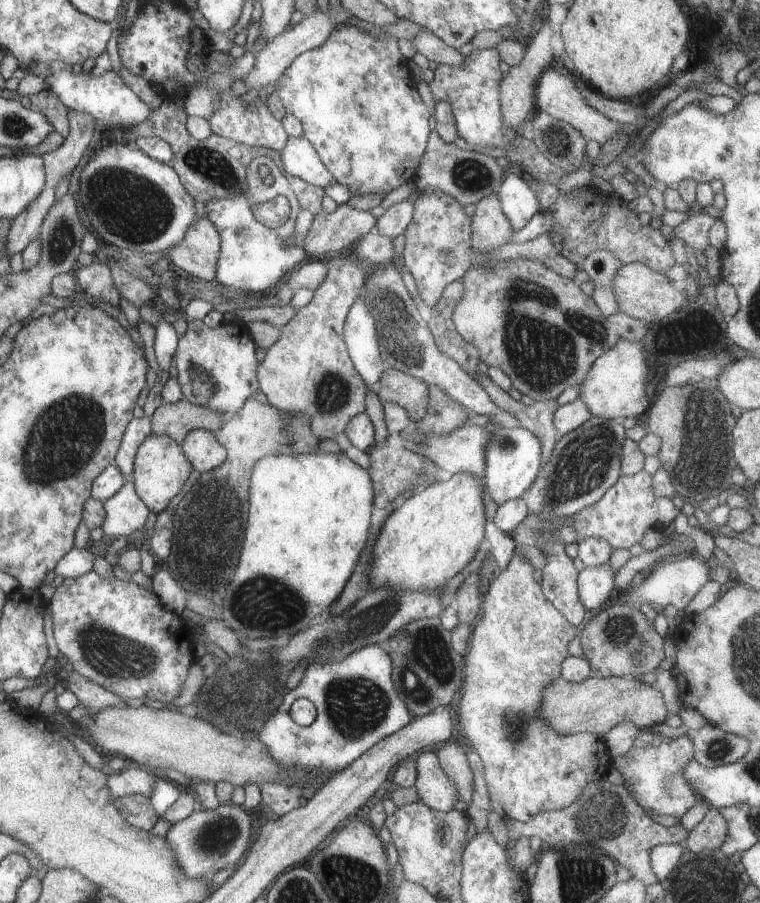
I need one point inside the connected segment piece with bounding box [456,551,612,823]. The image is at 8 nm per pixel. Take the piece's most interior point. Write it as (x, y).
(518, 648)

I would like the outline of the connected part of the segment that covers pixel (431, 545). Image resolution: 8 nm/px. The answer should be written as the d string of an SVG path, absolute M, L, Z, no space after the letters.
M458 473L452 475L450 480L436 481L418 490L416 494L406 497L405 501L377 528L372 548L374 562L370 568L371 588L443 592L448 580L454 578L476 556L480 542L484 540L484 524L487 524L487 516L484 512L485 504L482 502L484 494L482 486L484 482L480 478L472 478L468 473Z

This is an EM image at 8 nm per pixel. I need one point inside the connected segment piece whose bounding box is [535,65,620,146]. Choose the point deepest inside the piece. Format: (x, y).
(557, 94)

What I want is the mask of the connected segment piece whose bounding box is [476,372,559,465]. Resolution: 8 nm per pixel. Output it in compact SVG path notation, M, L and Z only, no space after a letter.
M479 372L476 380L483 385L484 390L491 396L498 406L504 407L519 418L521 426L528 429L542 442L543 445L543 464L546 465L551 459L555 444L557 443L558 434L553 423L553 416L559 407L556 400L554 401L536 401L531 406L524 405L502 390L495 382L492 382L488 376Z

